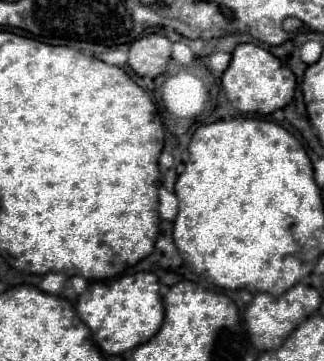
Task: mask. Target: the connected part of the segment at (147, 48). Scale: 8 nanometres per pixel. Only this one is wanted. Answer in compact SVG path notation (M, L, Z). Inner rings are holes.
M152 33L132 43L128 63L136 75L148 75L154 79L166 71L170 53L172 53L172 41L164 35Z

